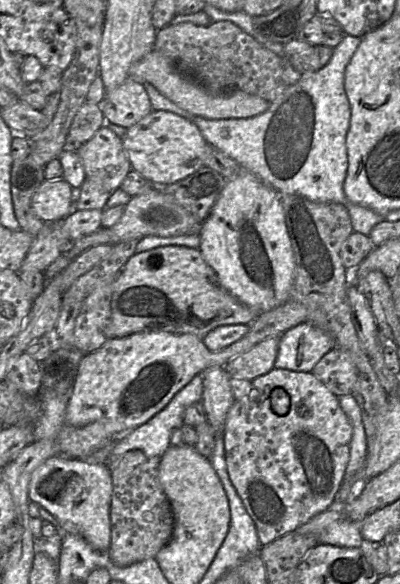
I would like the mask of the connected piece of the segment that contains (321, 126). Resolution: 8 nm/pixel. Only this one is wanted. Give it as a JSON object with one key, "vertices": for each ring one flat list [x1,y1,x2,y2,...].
{"vertices":[[344,35,341,43,334,48,329,63,318,71,305,74,282,95,270,104,264,113,250,118,206,119,180,108,161,94,153,85,144,82,153,110,173,112,194,123,207,143,237,161,240,166,255,175,280,194,297,194,311,201,343,204,350,215,354,232,369,235,372,228,384,217,375,211,354,204,344,193,344,181,348,169,346,135,350,123,350,104,344,88,345,69,358,48,362,37]]}

